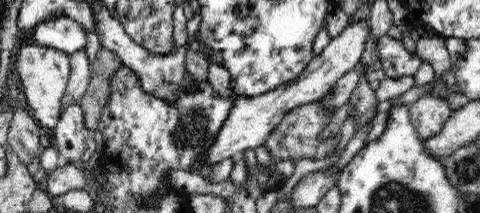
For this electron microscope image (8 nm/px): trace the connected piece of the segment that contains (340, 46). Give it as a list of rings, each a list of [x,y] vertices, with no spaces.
[[[370,17],[360,18],[355,22],[349,23],[344,30],[336,37],[332,38],[329,44],[324,47],[322,52],[314,56],[306,69],[302,71],[296,79],[284,83],[281,87],[273,91],[258,96],[238,96],[230,101],[230,111],[226,121],[222,123],[214,143],[208,149],[194,159],[194,167],[190,169],[192,174],[204,175],[205,169],[210,169],[213,165],[225,159],[235,158],[246,149],[254,149],[263,146],[266,137],[270,135],[272,129],[282,121],[282,117],[294,109],[306,103],[314,103],[324,96],[328,96],[336,81],[344,77],[348,71],[357,69],[359,66],[360,55],[364,53],[364,48],[371,34]]]

